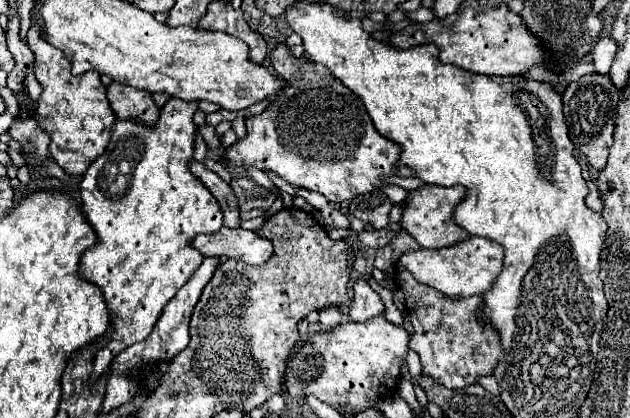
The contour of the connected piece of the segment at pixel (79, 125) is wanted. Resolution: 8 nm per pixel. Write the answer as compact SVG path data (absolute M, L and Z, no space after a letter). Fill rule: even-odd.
M33 18L33 24L27 32L27 46L35 52L35 78L43 86L43 94L37 102L35 120L43 132L51 138L49 152L51 158L73 176L85 174L91 162L103 154L109 136L111 126L115 122L115 112L109 106L109 100L105 96L105 86L101 84L101 78L97 72L85 72L79 76L71 74L71 62L63 52L55 46L51 46L41 36L39 20Z

